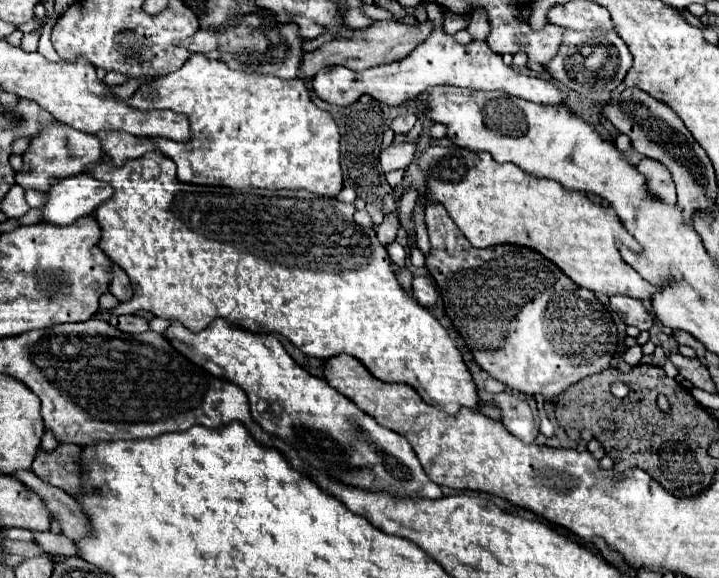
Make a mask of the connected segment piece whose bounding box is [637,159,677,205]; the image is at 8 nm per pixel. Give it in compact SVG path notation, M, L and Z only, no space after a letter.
M643 159L643 161L637 165L637 169L647 177L647 185L649 185L651 193L653 193L657 199L661 199L661 201L665 201L665 203L669 203L669 205L675 203L677 195L675 195L673 179L671 179L669 169L667 169L663 163L653 161L653 159Z

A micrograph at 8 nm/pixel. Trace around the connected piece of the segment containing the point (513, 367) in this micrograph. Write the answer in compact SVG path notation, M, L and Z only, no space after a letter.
M427 205L425 223L431 241L431 253L425 257L425 267L439 287L449 319L473 351L475 361L491 377L523 395L541 393L551 399L583 377L609 369L617 349L617 327L609 311L591 291L577 287L551 261L533 249L517 245L497 245L489 249L471 247L441 205Z

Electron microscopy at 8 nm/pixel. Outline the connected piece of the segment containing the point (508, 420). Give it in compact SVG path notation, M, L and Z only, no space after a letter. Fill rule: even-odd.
M499 393L495 395L495 401L501 409L503 425L507 427L507 431L525 443L533 443L539 435L539 427L533 421L533 413L527 401L513 393Z

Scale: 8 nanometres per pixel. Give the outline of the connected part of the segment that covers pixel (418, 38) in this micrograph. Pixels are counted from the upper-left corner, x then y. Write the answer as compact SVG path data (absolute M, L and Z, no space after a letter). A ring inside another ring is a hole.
M429 19L425 23L417 23L417 25L405 25L405 23L395 23L395 21L377 21L367 29L357 29L359 35L353 35L353 39L333 39L325 45L321 45L319 49L305 53L303 61L301 61L301 71L297 73L299 79L313 79L317 75L319 69L323 67L347 67L353 71L363 71L375 65L383 65L383 63L393 63L405 55L409 55L409 51L413 51L413 47L417 47L417 43L425 41L429 37L429 31L433 31L433 23L429 23Z

